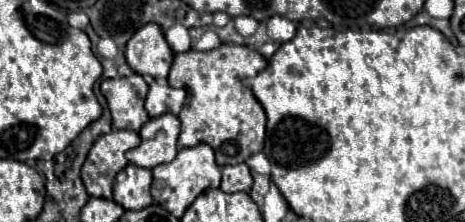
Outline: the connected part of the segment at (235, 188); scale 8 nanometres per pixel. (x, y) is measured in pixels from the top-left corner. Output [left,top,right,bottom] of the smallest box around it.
[220,163,252,193]

